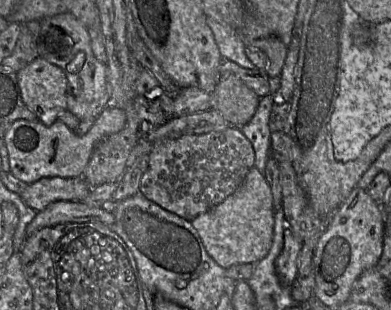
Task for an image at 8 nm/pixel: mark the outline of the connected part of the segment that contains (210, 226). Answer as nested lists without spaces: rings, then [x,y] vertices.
[[[254,166],[241,186],[220,204],[191,221],[208,255],[222,268],[237,264],[256,264],[263,259],[272,244],[274,207],[270,187]]]

